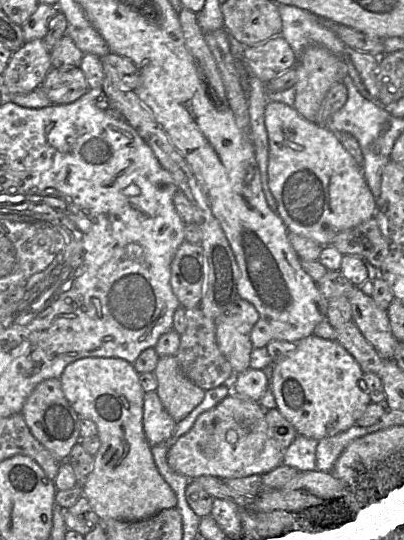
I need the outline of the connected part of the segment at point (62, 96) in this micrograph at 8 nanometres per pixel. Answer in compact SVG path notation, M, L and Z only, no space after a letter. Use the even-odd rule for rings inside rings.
M52 68L40 85L52 104L69 104L78 100L89 89L85 75L80 69Z

